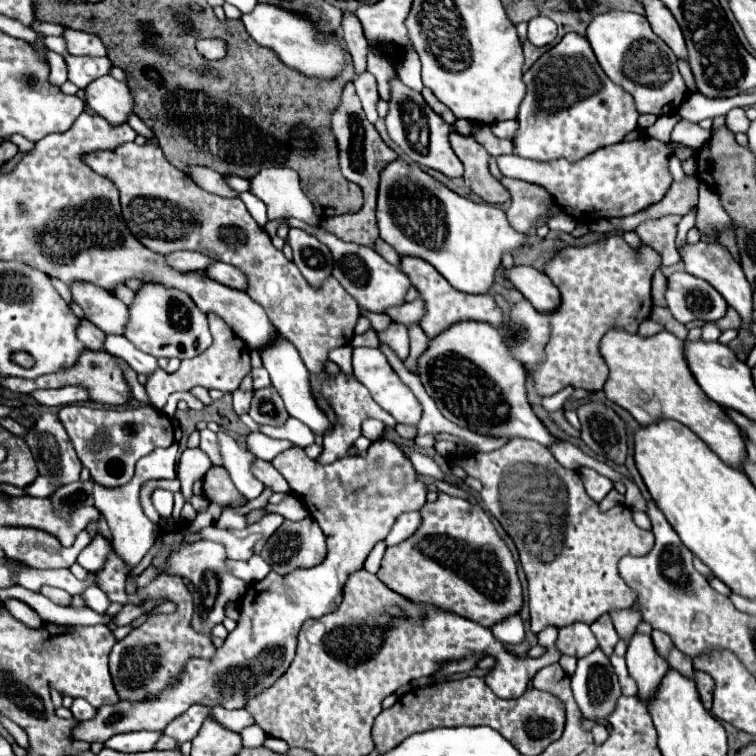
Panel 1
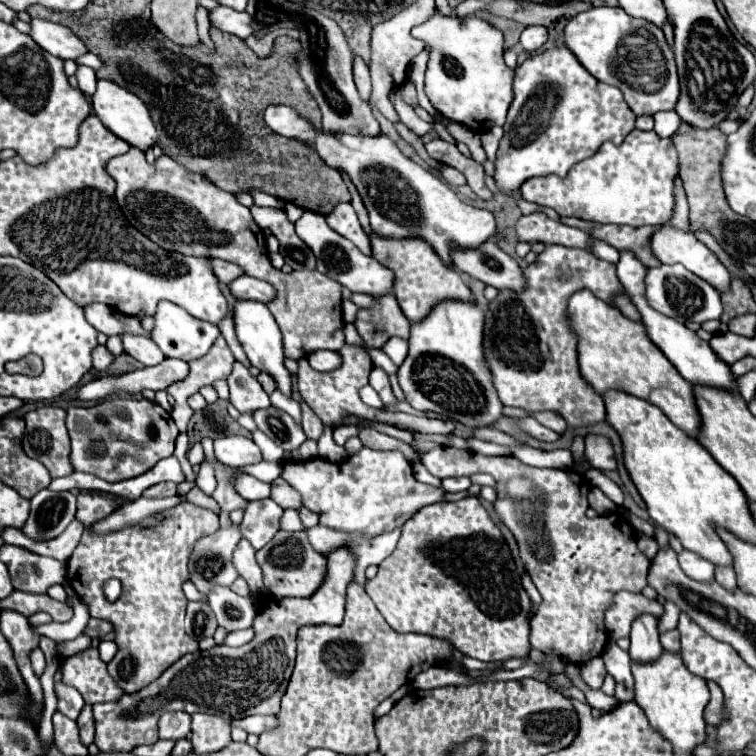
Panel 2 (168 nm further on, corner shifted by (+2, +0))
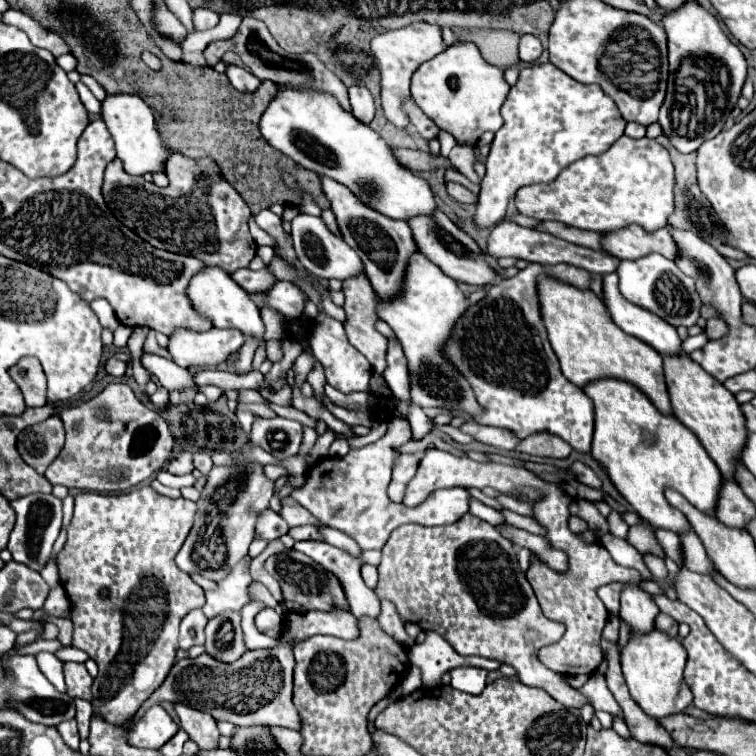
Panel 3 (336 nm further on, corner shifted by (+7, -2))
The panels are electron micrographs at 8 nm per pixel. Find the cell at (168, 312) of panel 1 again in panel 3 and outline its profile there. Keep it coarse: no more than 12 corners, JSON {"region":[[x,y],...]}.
{"region":[[175,328],[167,352],[183,368],[211,368],[245,342],[235,328]]}

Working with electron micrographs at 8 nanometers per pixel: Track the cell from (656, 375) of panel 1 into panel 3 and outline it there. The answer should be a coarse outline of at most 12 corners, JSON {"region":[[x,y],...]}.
{"region":[[541,276],[549,342],[567,380],[637,386],[673,416],[661,356],[605,304]]}

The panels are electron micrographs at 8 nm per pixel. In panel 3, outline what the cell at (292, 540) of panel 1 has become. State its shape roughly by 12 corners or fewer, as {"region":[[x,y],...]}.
{"region":[[291,548],[263,566],[283,604],[307,610],[345,606],[337,580]]}

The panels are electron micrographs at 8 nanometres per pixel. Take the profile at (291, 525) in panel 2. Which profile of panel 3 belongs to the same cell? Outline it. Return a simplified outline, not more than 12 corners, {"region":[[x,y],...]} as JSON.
{"region":[[295,526],[287,532],[295,540],[317,538],[321,534],[313,526]]}

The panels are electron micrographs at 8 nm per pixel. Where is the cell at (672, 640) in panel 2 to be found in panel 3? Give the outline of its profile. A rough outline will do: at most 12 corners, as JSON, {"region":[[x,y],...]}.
{"region":[[659,614],[655,628],[677,638],[677,622],[671,616]]}

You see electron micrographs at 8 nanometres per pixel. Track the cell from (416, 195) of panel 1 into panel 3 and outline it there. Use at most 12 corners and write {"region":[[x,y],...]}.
{"region":[[281,86],[259,122],[297,164],[393,220],[427,180],[325,92]]}

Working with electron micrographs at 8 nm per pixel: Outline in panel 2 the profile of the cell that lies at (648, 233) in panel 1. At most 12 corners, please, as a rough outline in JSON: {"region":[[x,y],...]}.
{"region":[[594,224],[590,236],[646,266],[660,266],[648,246],[656,226]]}

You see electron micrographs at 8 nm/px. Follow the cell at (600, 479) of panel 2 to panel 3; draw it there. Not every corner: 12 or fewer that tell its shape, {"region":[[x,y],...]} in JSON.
{"region":[[617,510],[607,516],[609,532],[625,538],[629,526],[623,522]]}

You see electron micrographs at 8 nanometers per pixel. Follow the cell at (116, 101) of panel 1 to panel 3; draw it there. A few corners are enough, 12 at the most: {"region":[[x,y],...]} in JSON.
{"region":[[107,94],[101,120],[129,174],[171,152],[139,96]]}

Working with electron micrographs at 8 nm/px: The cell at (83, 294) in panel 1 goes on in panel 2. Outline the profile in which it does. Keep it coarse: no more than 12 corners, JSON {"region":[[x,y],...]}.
{"region":[[122,334],[124,352],[144,366],[166,358],[150,338]]}

